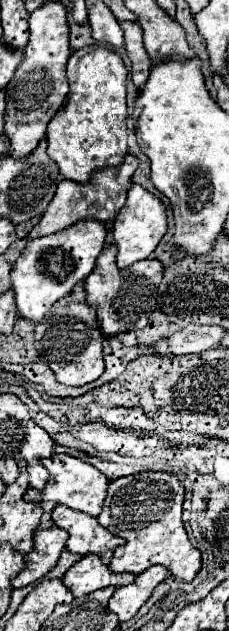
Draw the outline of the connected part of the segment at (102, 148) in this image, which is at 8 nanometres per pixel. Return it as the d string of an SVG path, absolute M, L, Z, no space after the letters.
M88 45L84 49L78 49L72 53L68 61L68 83L70 93L64 103L64 107L52 117L48 123L48 155L56 161L60 173L66 179L72 179L76 183L88 183L92 173L102 167L116 167L124 161L128 153L126 145L126 67L122 59L102 45Z

